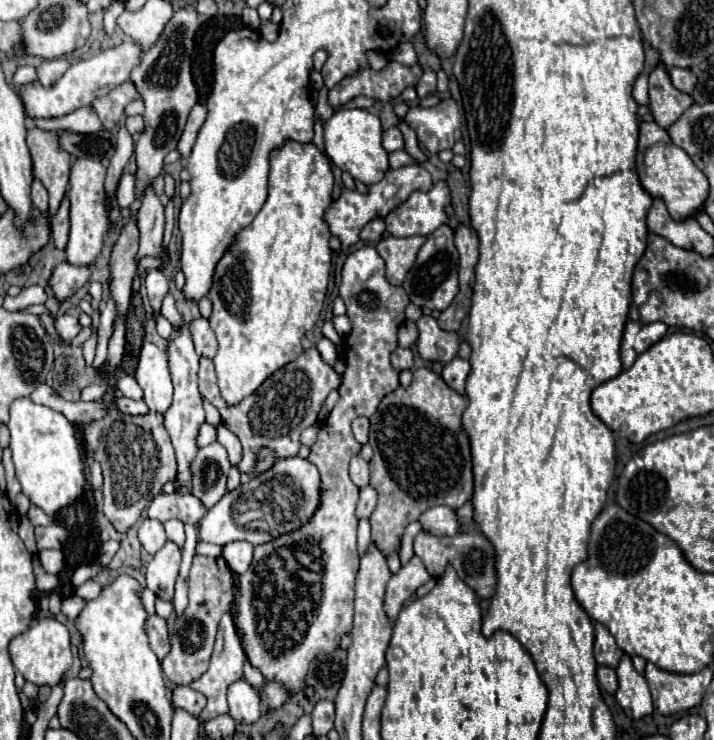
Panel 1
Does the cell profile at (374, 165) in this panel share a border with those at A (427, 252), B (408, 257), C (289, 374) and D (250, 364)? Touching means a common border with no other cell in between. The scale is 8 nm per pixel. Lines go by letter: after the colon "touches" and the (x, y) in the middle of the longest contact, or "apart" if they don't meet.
A: apart
B: apart
C: apart
D: touches (328, 158)

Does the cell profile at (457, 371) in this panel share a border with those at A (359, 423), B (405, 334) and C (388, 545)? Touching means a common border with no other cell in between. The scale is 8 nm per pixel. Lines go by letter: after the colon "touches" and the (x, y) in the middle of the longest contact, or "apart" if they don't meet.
A: apart
B: apart
C: touches (448, 385)

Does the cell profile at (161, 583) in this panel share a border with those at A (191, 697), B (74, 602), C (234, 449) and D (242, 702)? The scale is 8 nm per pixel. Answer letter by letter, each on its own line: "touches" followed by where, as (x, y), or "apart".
A: apart
B: apart
C: apart
D: apart

